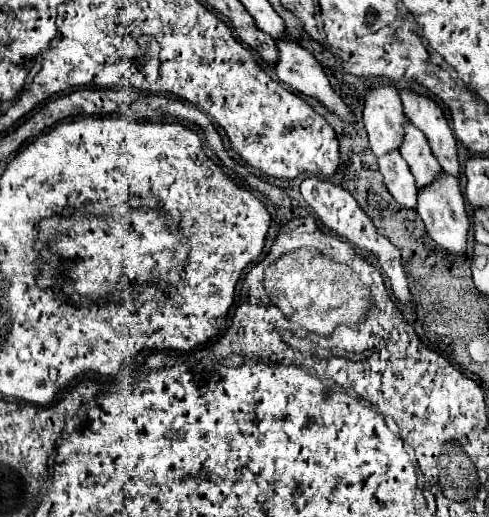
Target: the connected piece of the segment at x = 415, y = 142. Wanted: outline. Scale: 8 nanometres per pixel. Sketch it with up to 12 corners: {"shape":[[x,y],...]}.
{"shape":[[404,121],[404,155],[418,187],[442,171],[428,139]]}

